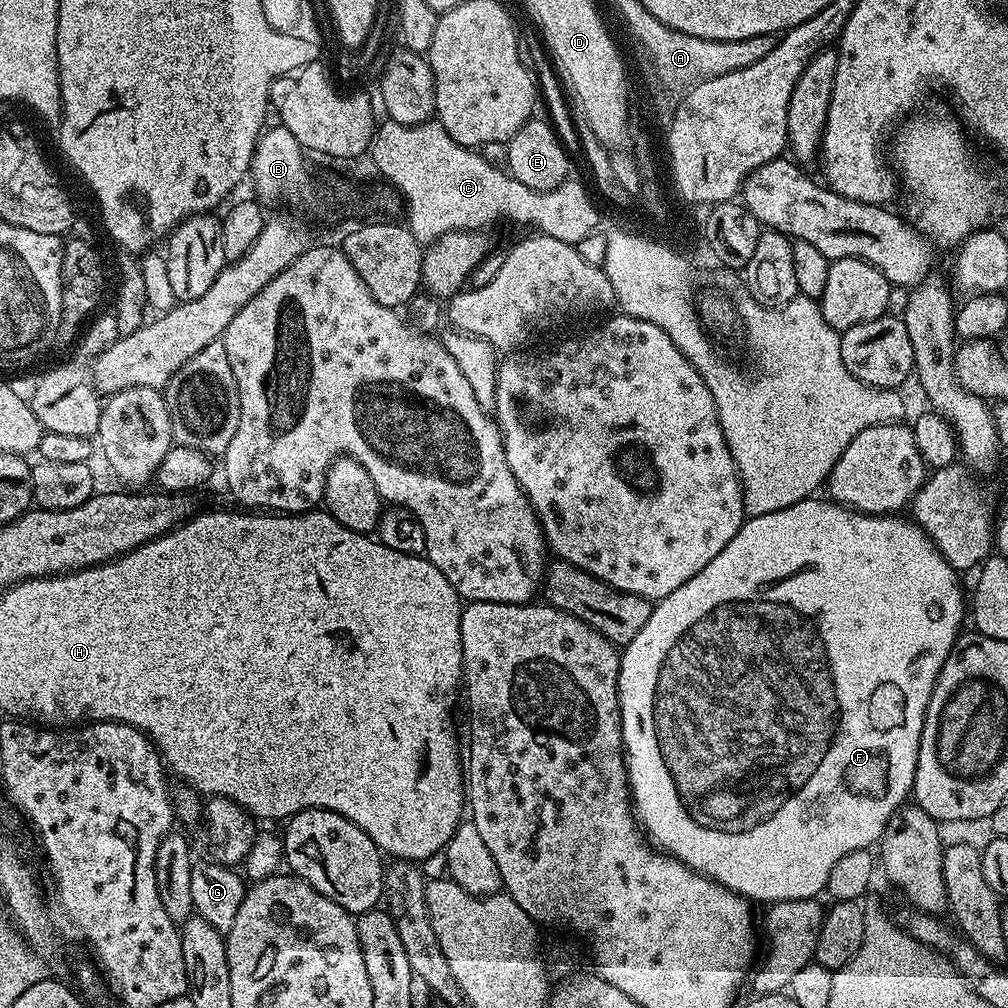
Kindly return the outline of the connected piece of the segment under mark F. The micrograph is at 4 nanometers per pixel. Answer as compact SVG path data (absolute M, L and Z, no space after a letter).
M809 498L798 502L794 506L786 506L786 510L774 510L774 514L762 514L745 519L744 525L730 538L730 542L694 578L690 578L678 590L670 595L655 601L650 618L634 638L623 645L620 652L620 673L618 674L618 702L620 703L620 733L624 743L624 766L628 770L628 787L630 789L630 804L634 809L634 815L639 827L646 833L647 839L659 851L681 860L688 868L702 875L716 880L722 886L726 886L731 892L747 898L749 901L768 900L810 900L819 897L825 891L830 869L834 862L842 858L842 854L850 854L859 848L871 849L879 841L884 833L886 822L895 814L897 808L912 796L912 783L916 773L918 756L918 742L922 734L922 722L926 714L926 706L930 702L930 694L936 685L938 674L946 662L946 658L952 653L952 647L956 637L962 631L960 623L966 620L966 596L960 593L958 573L946 562L943 554L936 549L934 542L911 519L899 520L896 514L883 514L881 516L869 516L867 512L855 511L839 502L831 499L816 500Z

